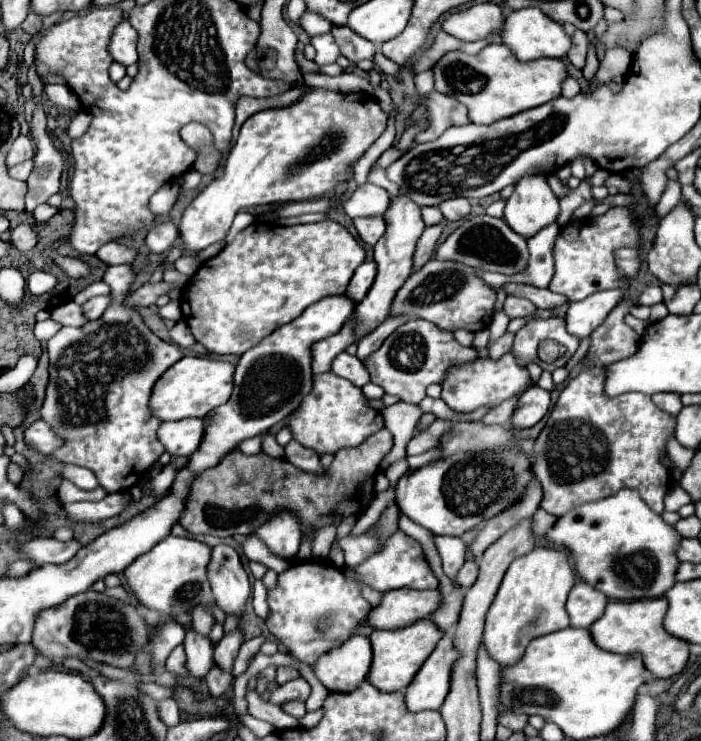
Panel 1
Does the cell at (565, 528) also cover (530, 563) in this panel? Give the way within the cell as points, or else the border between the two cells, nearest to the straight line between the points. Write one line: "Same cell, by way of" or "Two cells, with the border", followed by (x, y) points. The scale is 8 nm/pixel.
Two cells, with the border (549, 546), (562, 547), (566, 549), (566, 551), (568, 551), (570, 555), (572, 555), (573, 557), (574, 567), (577, 574)

